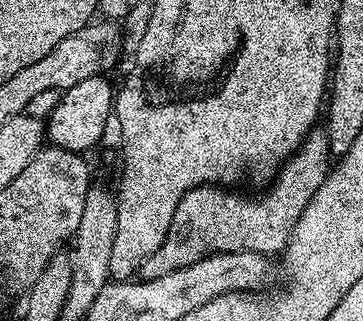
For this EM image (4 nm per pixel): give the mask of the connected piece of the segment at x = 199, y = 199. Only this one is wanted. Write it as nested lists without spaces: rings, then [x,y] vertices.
[[[315,129],[303,139],[301,147],[281,164],[278,180],[271,185],[267,195],[249,199],[246,195],[233,195],[230,192],[233,190],[218,185],[197,187],[184,193],[180,205],[176,205],[176,213],[172,213],[172,225],[168,225],[164,245],[142,262],[141,278],[147,280],[170,275],[221,251],[251,251],[267,257],[285,252],[296,221],[300,221],[308,201],[312,201],[316,189],[320,189],[326,180],[331,166],[330,139],[321,130]]]

